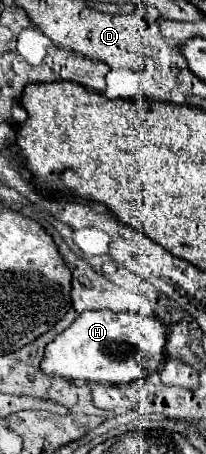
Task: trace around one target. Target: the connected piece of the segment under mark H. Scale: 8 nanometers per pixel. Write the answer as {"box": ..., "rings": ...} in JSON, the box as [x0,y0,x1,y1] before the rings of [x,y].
{"box":[40,310,166,384],"rings":[[[94,310],[80,314],[62,334],[58,334],[44,352],[40,372],[64,380],[84,380],[90,384],[130,384],[146,378],[160,368],[160,354],[166,344],[166,328],[154,316]]]}

